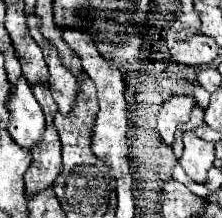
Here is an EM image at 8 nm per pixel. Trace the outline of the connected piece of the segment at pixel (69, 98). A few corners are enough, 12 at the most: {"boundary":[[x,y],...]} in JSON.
{"boundary":[[37,16],[27,18],[31,38],[49,66],[49,88],[61,114],[77,98],[75,78],[61,66],[57,50],[39,34]]}

